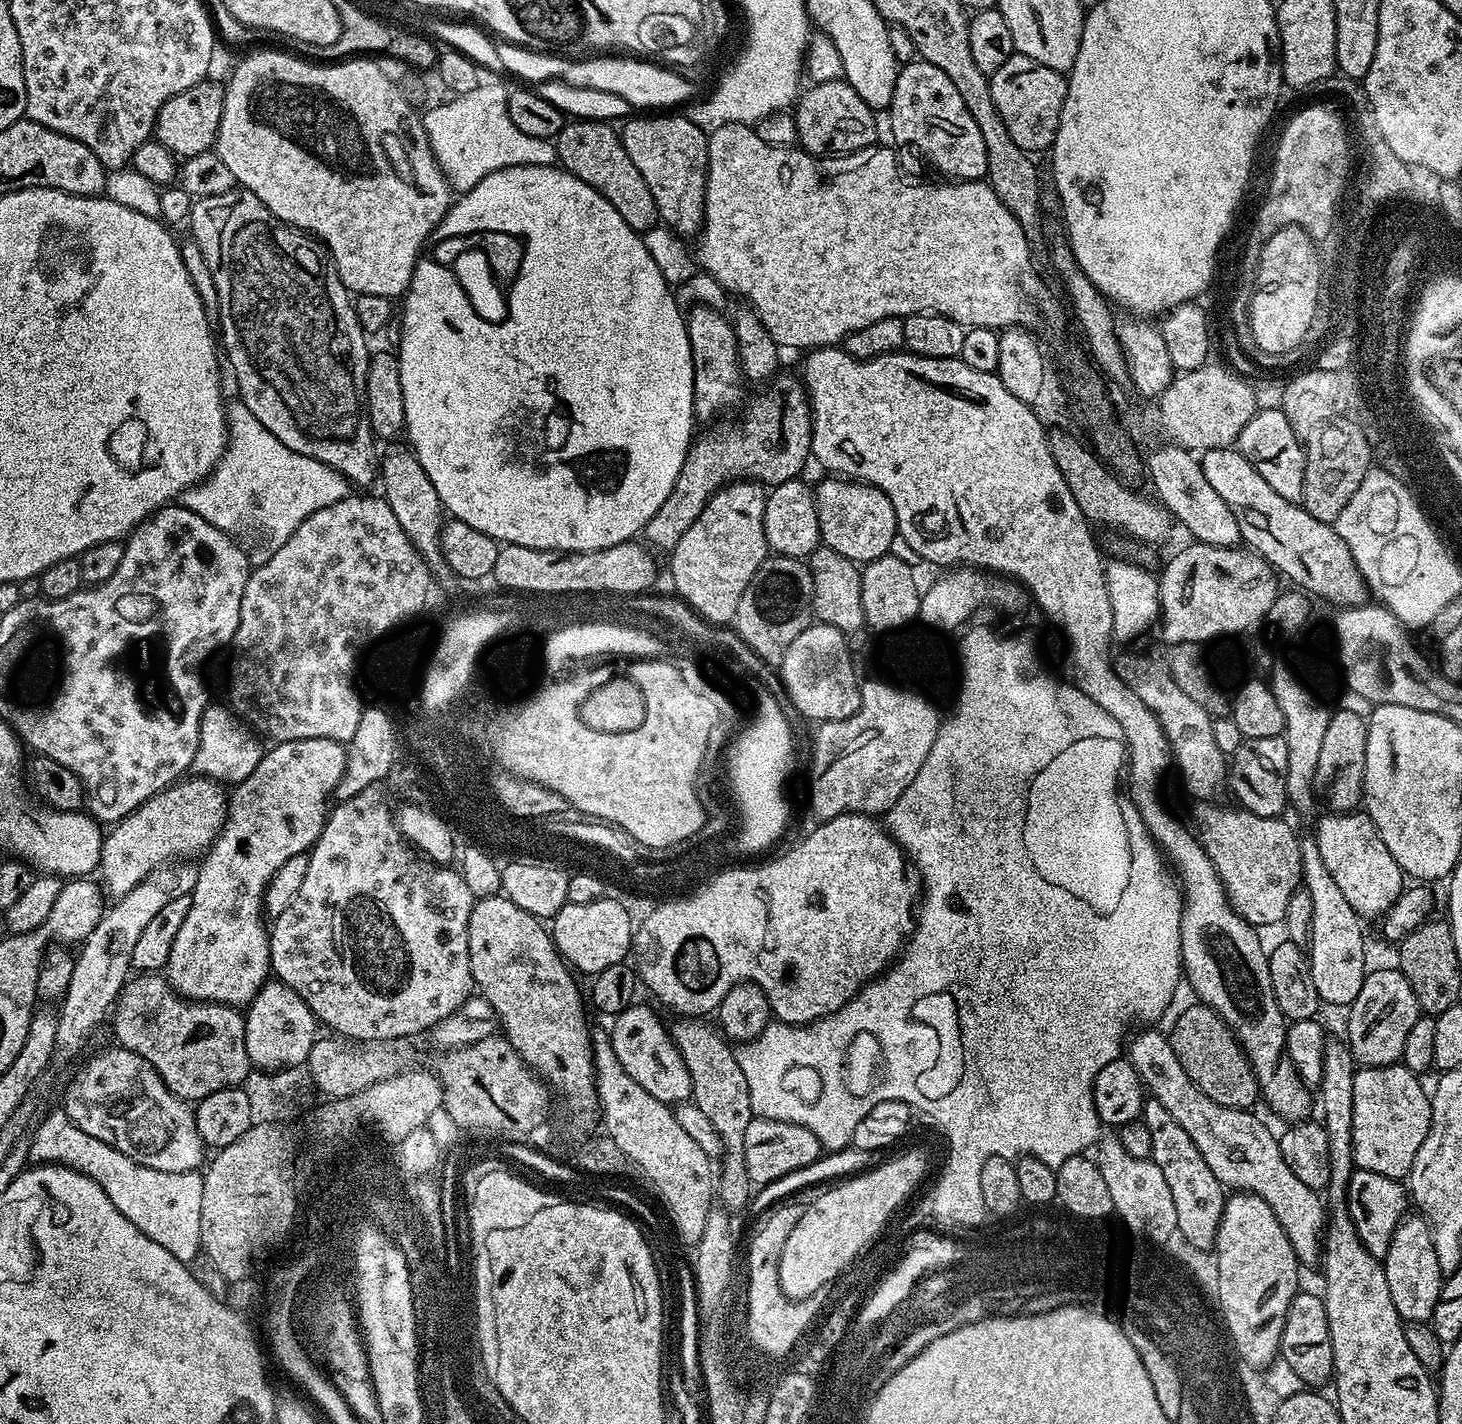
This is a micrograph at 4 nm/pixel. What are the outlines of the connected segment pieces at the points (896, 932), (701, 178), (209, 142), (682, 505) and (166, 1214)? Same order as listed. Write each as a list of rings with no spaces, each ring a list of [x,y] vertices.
[[[844,812],[841,816],[835,816],[815,826],[817,828],[797,848],[790,849],[785,856],[780,856],[777,860],[768,860],[757,868],[749,866],[744,872],[729,872],[728,875],[720,876],[716,883],[704,888],[700,895],[683,900],[681,904],[659,908],[659,912],[656,912],[652,919],[639,921],[640,936],[632,933],[631,955],[634,960],[636,956],[634,971],[639,983],[643,987],[645,984],[656,1000],[661,997],[667,1000],[665,1009],[674,1010],[684,1018],[704,1018],[709,1015],[707,1012],[715,1013],[719,1009],[722,998],[726,998],[726,994],[733,986],[747,982],[757,984],[764,991],[772,1008],[772,1016],[779,1023],[797,1026],[813,1024],[815,1020],[831,1016],[839,1008],[846,1006],[860,993],[860,989],[867,981],[875,980],[899,957],[916,926],[914,909],[922,892],[922,880],[915,867],[910,866],[900,845],[888,835],[887,827],[879,819],[863,816],[861,812]]]
[[[640,114],[637,120],[623,121],[622,139],[630,162],[638,166],[638,174],[646,178],[650,194],[658,206],[661,221],[677,237],[695,237],[704,226],[704,199],[708,177],[708,137],[687,115]]]
[[[206,78],[201,84],[190,86],[190,90],[174,94],[174,98],[167,100],[156,111],[154,138],[177,158],[203,156],[216,143],[218,126],[222,122],[224,90],[223,83],[215,84],[212,78]]]
[[[777,375],[771,381],[769,390],[765,396],[760,396],[744,412],[744,421],[741,424],[720,424],[709,432],[704,432],[695,437],[688,457],[682,462],[682,470],[678,474],[678,482],[674,482],[674,490],[670,490],[670,498],[662,502],[662,507],[654,518],[644,528],[642,540],[649,549],[657,553],[671,553],[674,546],[678,546],[678,538],[694,526],[698,514],[706,506],[708,497],[713,496],[719,488],[723,488],[729,482],[737,480],[751,480],[765,486],[775,486],[782,482],[790,482],[801,475],[804,463],[809,463],[812,454],[812,405],[808,402],[807,391],[799,379],[792,376]]]
[[[62,1110],[50,1113],[40,1125],[38,1124],[35,1125],[35,1128],[37,1127],[36,1148],[34,1144],[36,1164],[67,1164],[68,1167],[78,1170],[94,1182],[98,1182],[102,1186],[102,1190],[106,1190],[106,1198],[110,1198],[110,1202],[114,1202],[114,1206],[118,1206],[120,1213],[126,1218],[130,1218],[130,1222],[134,1222],[134,1226],[138,1226],[138,1230],[142,1230],[142,1234],[146,1234],[146,1238],[158,1242],[158,1246],[162,1246],[162,1250],[170,1250],[170,1254],[174,1254],[174,1258],[178,1258],[178,1262],[191,1265],[192,1261],[201,1255],[200,1227],[202,1226],[204,1177],[199,1171],[167,1172],[166,1170],[154,1170],[150,1166],[142,1166],[131,1160],[126,1154],[114,1150],[114,1146],[102,1142],[102,1138],[90,1138],[90,1134],[86,1134],[86,1130],[78,1130],[78,1126],[74,1126],[74,1122],[70,1122],[70,1118]]]

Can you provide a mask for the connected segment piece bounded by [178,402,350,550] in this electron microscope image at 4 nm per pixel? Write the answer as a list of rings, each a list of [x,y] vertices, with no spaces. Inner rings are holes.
[[[229,403],[226,415],[230,443],[224,449],[224,457],[213,468],[211,476],[192,488],[185,488],[184,493],[178,498],[180,507],[194,510],[194,514],[206,518],[210,526],[218,526],[218,530],[227,532],[233,537],[261,536],[268,550],[275,550],[290,539],[294,530],[298,530],[298,526],[302,526],[302,522],[306,522],[310,514],[331,504],[337,504],[349,495],[350,485],[343,474],[329,464],[323,464],[314,458],[306,458],[282,446],[282,442],[278,442],[278,438],[274,438],[274,434],[270,434],[270,430],[266,430],[266,426],[262,426],[262,422],[258,422],[258,418],[254,418],[254,414],[250,414],[250,410],[246,410],[244,404]]]

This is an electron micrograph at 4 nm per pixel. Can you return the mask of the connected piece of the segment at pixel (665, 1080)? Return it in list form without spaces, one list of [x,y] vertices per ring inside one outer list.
[[[639,1002],[618,1013],[611,1024],[612,1049],[614,1054],[618,1054],[618,1062],[622,1062],[622,1070],[626,1070],[626,1074],[630,1074],[630,1078],[634,1078],[634,1082],[638,1082],[642,1090],[646,1090],[646,1094],[652,1094],[669,1106],[691,1101],[690,1070],[686,1070],[686,1062],[682,1062],[680,1051],[672,1041],[666,1024]]]

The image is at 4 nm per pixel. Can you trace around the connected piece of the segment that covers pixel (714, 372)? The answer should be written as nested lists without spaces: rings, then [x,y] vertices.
[[[697,304],[689,307],[686,312],[686,323],[688,326],[688,337],[692,347],[692,361],[694,362],[694,378],[692,379],[692,410],[697,417],[704,420],[711,418],[715,412],[724,412],[732,408],[740,400],[744,388],[740,385],[742,381],[741,367],[738,363],[739,352],[736,349],[735,330],[733,321],[728,316],[724,317],[722,311],[715,307]]]

